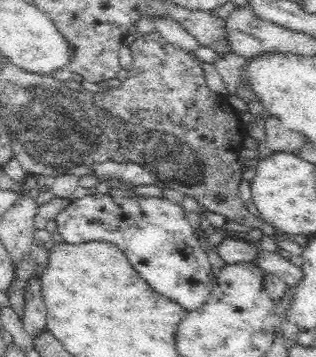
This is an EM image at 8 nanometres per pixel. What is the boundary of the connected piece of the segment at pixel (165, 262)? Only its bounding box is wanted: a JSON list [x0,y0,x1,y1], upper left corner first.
[55,193,216,313]

